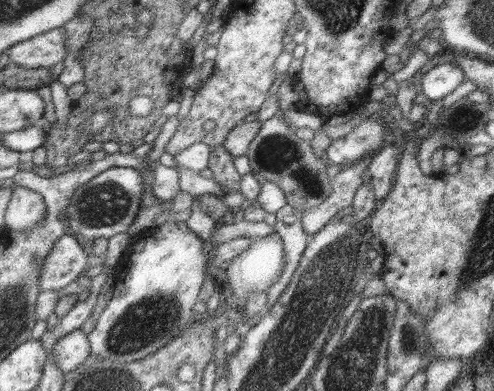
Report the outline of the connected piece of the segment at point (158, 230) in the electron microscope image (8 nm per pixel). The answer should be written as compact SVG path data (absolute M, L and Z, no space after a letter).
M176 220L175 223L165 222L162 226L159 227L150 227L143 231L141 234L137 234L135 236L137 241L131 241L129 246L124 250L124 254L121 258L119 258L118 263L115 266L115 270L113 272L114 284L113 284L113 292L111 292L111 300L103 311L100 313L97 321L94 325L94 329L92 329L87 334L87 340L89 342L90 354L99 356L103 359L109 359L112 361L117 361L118 363L139 360L147 355L151 356L151 353L157 351L157 349L163 347L163 345L169 343L171 339L177 337L187 325L190 325L193 320L195 320L198 316L192 310L192 306L195 304L197 300L197 295L199 294L199 289L201 288L201 284L203 283L203 274L206 268L209 268L209 254L204 253L202 246L202 240L196 236L191 230L186 227L185 222L180 222Z

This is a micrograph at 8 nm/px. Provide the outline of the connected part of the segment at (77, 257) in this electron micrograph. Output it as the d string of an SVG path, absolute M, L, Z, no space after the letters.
M65 232L63 236L56 239L41 263L38 285L40 293L49 290L56 292L65 286L69 287L79 279L79 273L85 270L87 259L89 253L83 250L79 240Z

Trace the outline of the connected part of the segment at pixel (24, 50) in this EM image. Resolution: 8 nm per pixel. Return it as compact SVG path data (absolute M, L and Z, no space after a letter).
M61 26L9 46L4 57L6 61L23 68L50 68L57 62L62 62L67 53L65 30Z

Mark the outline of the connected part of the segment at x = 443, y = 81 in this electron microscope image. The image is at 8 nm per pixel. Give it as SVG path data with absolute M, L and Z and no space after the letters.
M445 62L422 74L419 78L419 86L423 96L433 101L447 96L463 79L465 74L459 66L455 66L453 62Z

